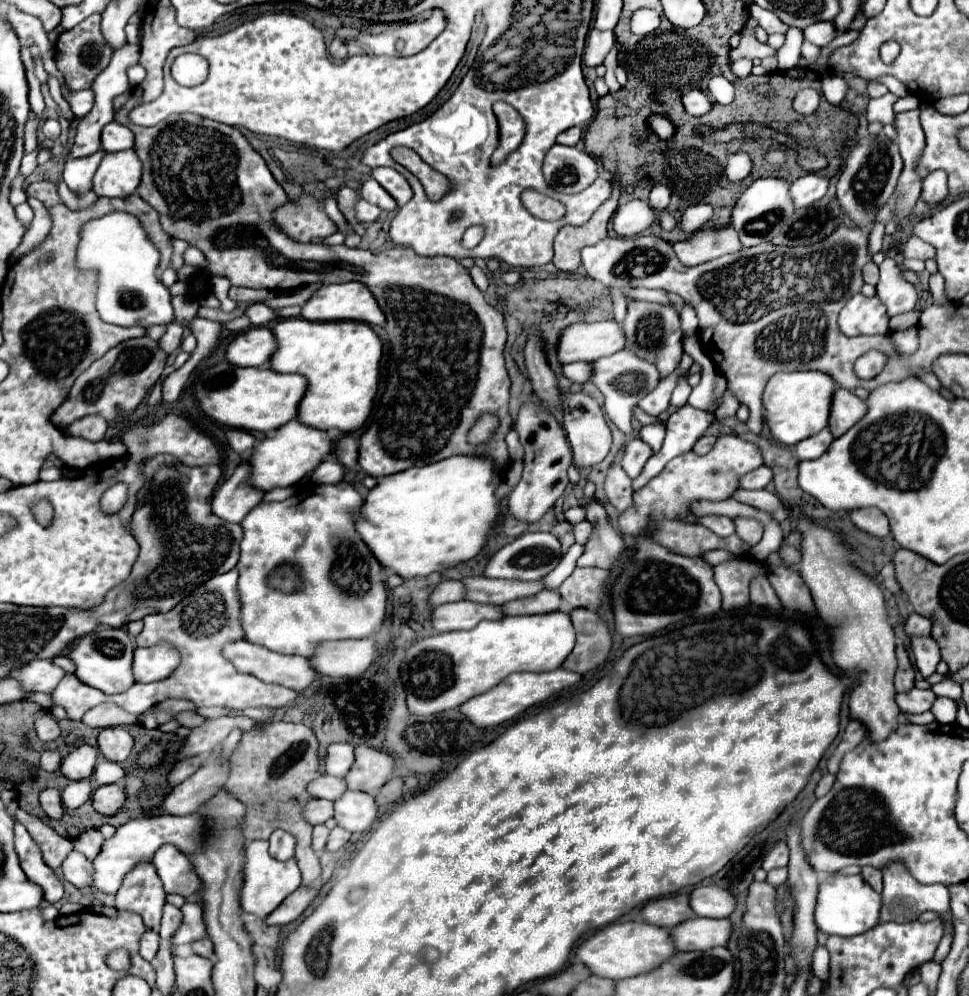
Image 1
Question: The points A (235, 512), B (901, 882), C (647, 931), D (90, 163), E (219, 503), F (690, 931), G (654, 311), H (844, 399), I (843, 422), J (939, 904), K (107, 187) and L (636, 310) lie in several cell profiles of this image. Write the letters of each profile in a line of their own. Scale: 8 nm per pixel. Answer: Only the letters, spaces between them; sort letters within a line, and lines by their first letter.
A E
B J
C
D
F
G L
H I
K

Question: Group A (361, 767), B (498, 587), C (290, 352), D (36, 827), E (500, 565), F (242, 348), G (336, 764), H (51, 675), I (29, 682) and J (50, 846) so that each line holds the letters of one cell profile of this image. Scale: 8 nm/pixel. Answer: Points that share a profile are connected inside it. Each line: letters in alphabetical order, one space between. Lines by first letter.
A
B
C
D J
E
F
G
H I

